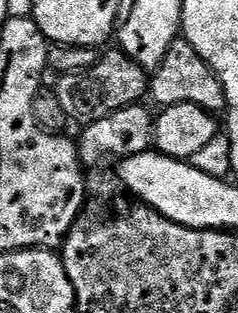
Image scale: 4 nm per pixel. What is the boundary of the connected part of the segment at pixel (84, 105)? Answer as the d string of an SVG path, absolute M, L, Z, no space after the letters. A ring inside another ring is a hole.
M120 48L108 50L98 57L90 70L82 74L63 74L56 79L55 93L59 96L59 104L63 104L63 112L67 112L70 123L98 122L111 116L111 112L119 112L119 108L138 105L144 99L141 97L150 93L151 78L146 70L128 58Z

